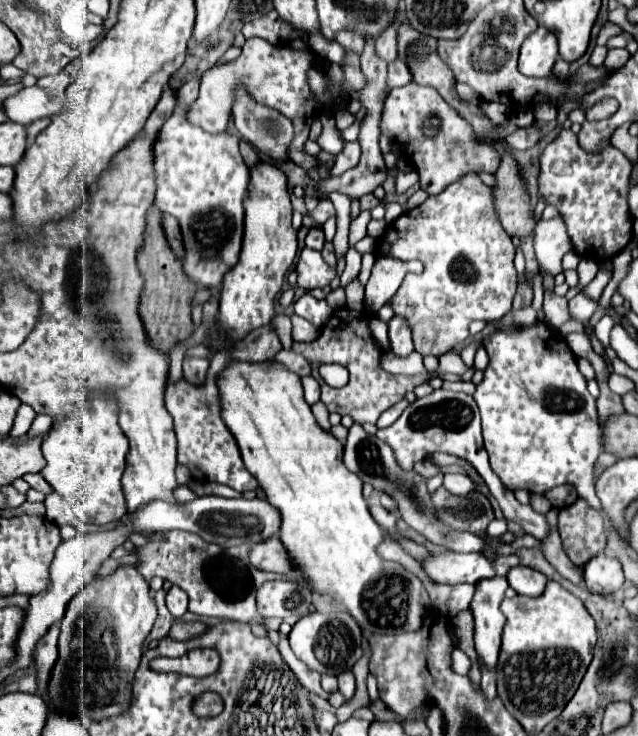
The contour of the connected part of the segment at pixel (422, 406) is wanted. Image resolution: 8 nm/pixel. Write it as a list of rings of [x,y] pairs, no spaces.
[[[442,388],[440,390],[434,390],[432,394],[414,400],[392,426],[388,426],[384,430],[378,430],[376,436],[394,448],[394,454],[398,456],[398,462],[402,464],[402,468],[412,468],[414,462],[422,460],[424,456],[428,456],[432,452],[454,454],[454,456],[470,462],[474,466],[474,470],[482,476],[482,480],[488,484],[492,496],[498,500],[504,516],[508,520],[518,522],[524,528],[526,534],[532,534],[538,540],[544,540],[550,534],[552,528],[550,528],[546,516],[534,512],[530,506],[522,506],[514,498],[514,492],[510,492],[498,480],[498,476],[492,472],[492,468],[488,464],[488,454],[484,450],[484,444],[482,444],[482,430],[480,430],[478,406],[474,404],[474,398],[472,396],[468,396],[464,392],[442,390]]]

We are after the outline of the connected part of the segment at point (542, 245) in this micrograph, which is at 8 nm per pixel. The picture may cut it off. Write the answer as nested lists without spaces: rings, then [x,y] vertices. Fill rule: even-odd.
[[[540,220],[534,228],[534,252],[542,272],[556,276],[562,272],[562,258],[570,250],[570,240],[566,236],[564,220]]]

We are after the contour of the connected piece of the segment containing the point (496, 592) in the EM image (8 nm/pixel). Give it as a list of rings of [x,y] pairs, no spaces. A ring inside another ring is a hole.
[[[496,576],[494,580],[480,580],[470,602],[470,610],[474,614],[476,652],[490,668],[496,666],[500,652],[500,636],[506,624],[506,616],[500,610],[506,590],[508,580],[504,576]]]

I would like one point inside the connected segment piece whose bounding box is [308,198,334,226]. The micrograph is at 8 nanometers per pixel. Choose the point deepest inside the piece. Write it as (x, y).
(324, 210)

